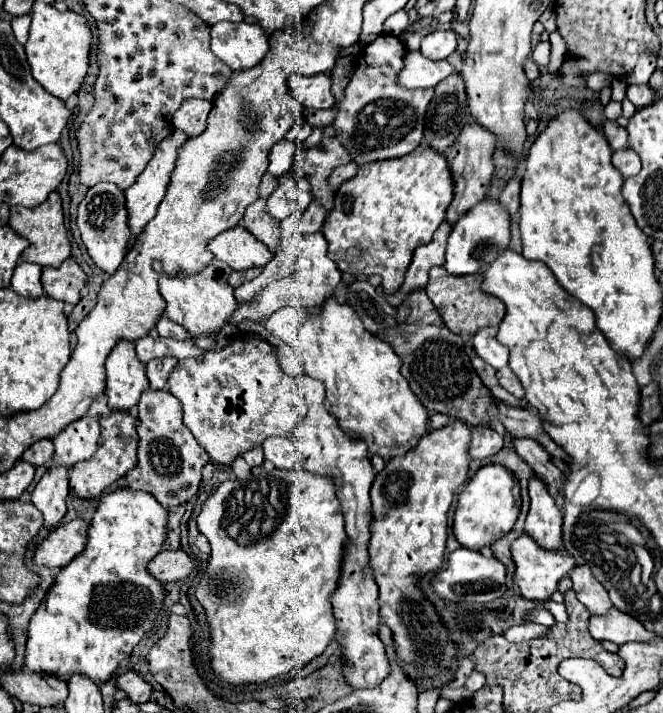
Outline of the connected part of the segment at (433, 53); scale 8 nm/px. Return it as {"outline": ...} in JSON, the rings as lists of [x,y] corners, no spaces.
{"outline":[[[435,29],[421,41],[421,53],[427,59],[447,59],[455,49],[457,49],[457,35],[451,29],[447,31]]]}

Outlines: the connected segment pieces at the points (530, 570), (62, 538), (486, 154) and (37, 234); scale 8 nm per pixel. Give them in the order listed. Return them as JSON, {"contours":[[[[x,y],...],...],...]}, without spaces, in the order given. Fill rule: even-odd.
{"contours":[[[[523,533],[517,541],[513,541],[511,553],[513,553],[513,561],[515,561],[513,583],[519,587],[521,597],[525,597],[529,601],[535,601],[535,603],[549,601],[551,595],[557,591],[559,579],[563,575],[567,575],[571,571],[571,567],[575,565],[573,557],[565,549],[563,551],[545,551],[527,533]]],[[[73,519],[55,527],[49,537],[37,547],[35,563],[47,567],[65,567],[69,565],[87,545],[89,521]]],[[[471,123],[467,125],[461,135],[457,137],[453,149],[447,153],[451,171],[455,175],[455,199],[447,209],[447,223],[453,227],[469,209],[473,209],[483,197],[487,197],[491,175],[493,175],[493,149],[495,149],[495,135],[485,131],[481,125]]],[[[53,191],[49,195],[49,199],[45,203],[41,203],[39,207],[23,207],[23,205],[13,205],[11,207],[11,217],[9,217],[9,225],[25,239],[29,239],[29,247],[23,253],[25,261],[33,261],[39,263],[43,267],[59,267],[65,259],[71,257],[71,241],[69,241],[69,233],[65,227],[65,215],[63,215],[63,205],[61,205],[61,197],[57,191]]]]}

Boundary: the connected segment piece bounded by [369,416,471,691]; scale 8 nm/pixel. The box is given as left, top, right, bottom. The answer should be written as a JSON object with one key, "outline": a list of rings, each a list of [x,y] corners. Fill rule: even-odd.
{"outline":[[[450,416],[445,427],[423,435],[419,445],[403,457],[391,459],[371,485],[375,525],[371,525],[369,567],[373,569],[375,583],[379,585],[379,615],[393,631],[401,669],[417,681],[419,691],[443,691],[453,679],[451,665],[455,665],[457,647],[447,637],[447,631],[431,603],[423,599],[417,579],[443,565],[447,511],[455,491],[469,475],[469,441],[469,425]]]}

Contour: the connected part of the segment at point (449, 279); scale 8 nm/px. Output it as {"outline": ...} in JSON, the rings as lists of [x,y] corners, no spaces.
{"outline":[[[433,267],[429,271],[429,283],[425,287],[427,297],[431,299],[431,303],[443,317],[443,323],[447,325],[447,329],[451,329],[451,333],[455,335],[461,335],[465,341],[467,337],[473,337],[481,327],[499,325],[505,317],[505,305],[497,297],[483,293],[481,281],[483,281],[483,275],[479,273],[465,275],[465,277],[453,277],[443,267]]]}

